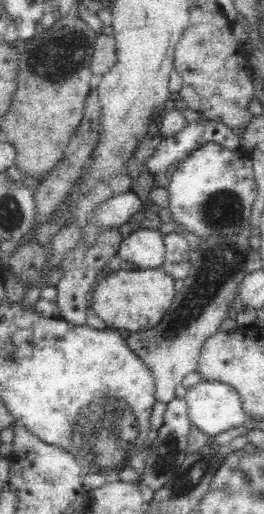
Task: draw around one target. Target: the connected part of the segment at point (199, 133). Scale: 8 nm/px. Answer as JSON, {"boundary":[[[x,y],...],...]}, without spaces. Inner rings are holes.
{"boundary":[[[216,120],[186,125],[176,135],[162,137],[160,145],[143,165],[150,175],[155,176],[156,173],[166,171],[173,163],[209,142],[218,143],[228,150],[237,150],[241,146],[241,137],[236,136],[224,123]]]}

